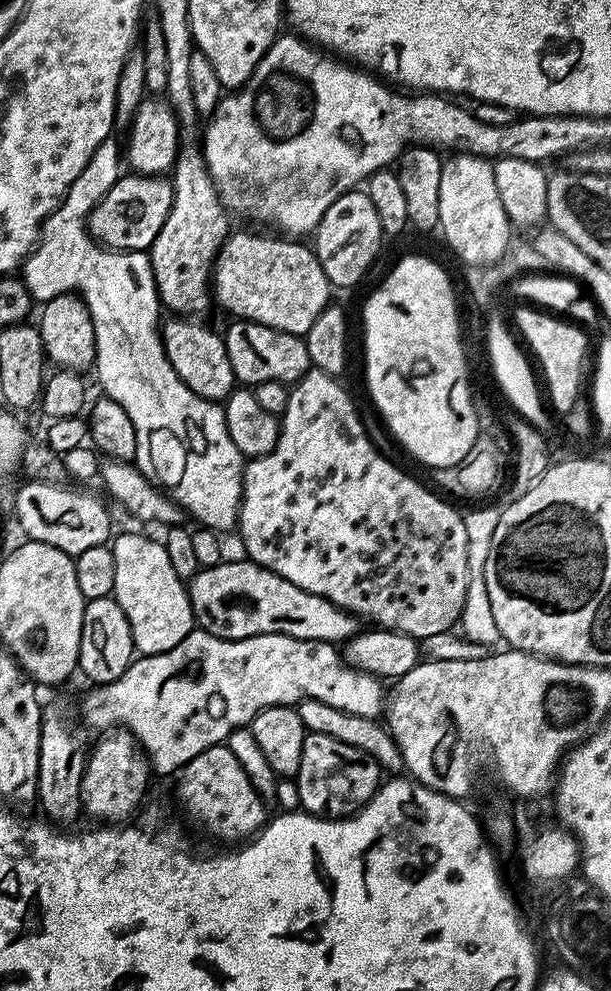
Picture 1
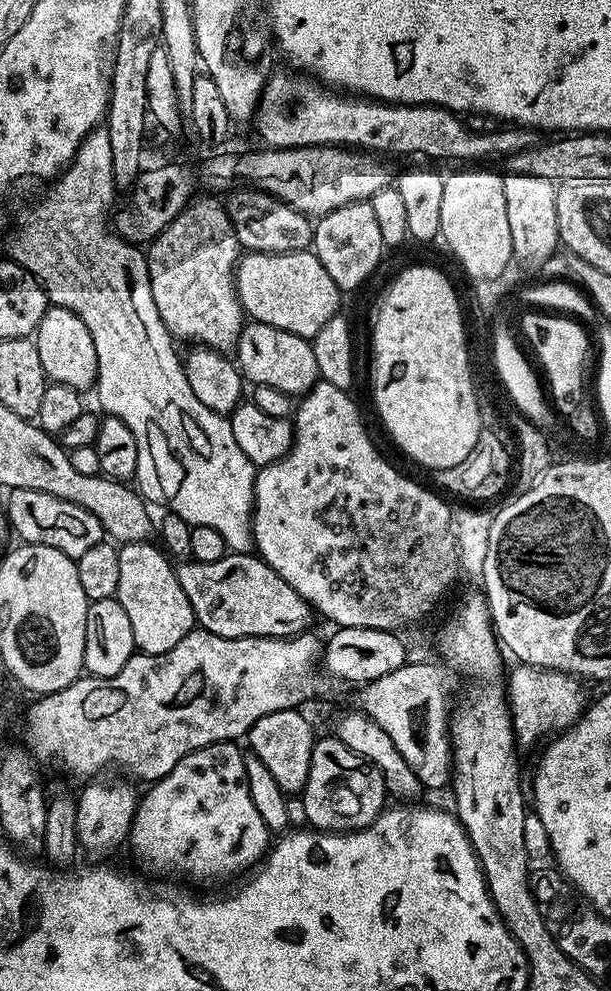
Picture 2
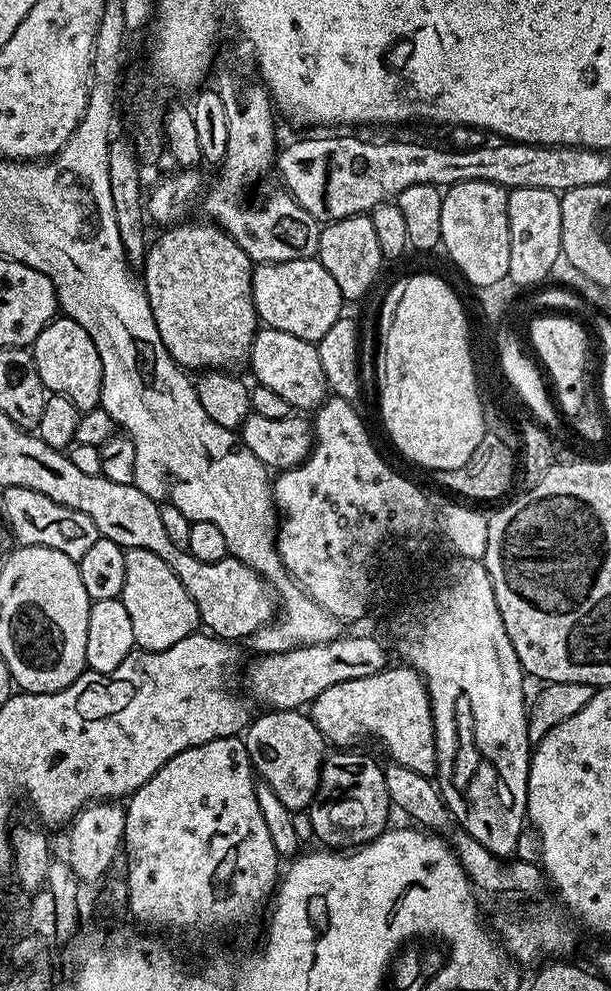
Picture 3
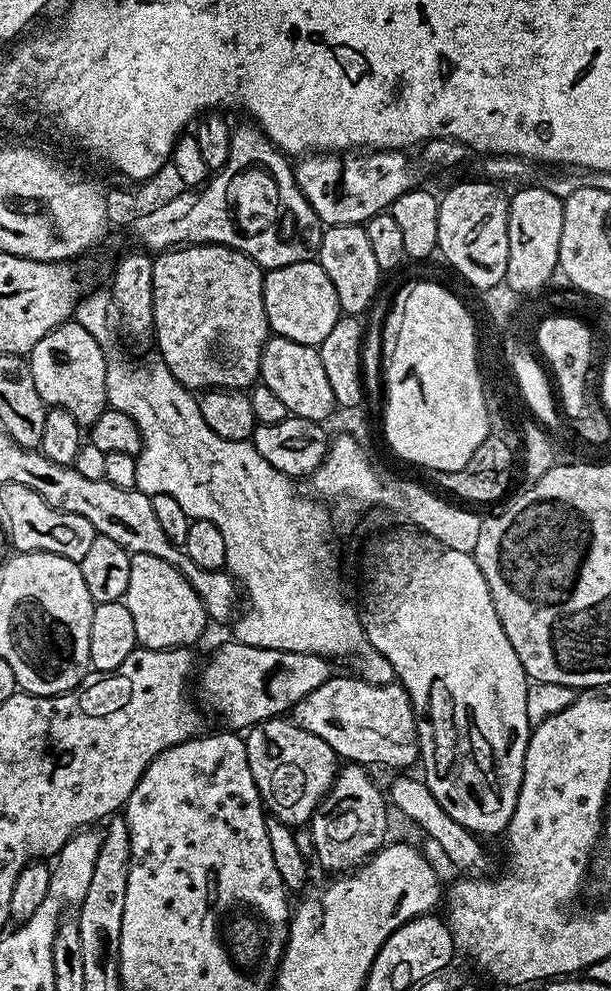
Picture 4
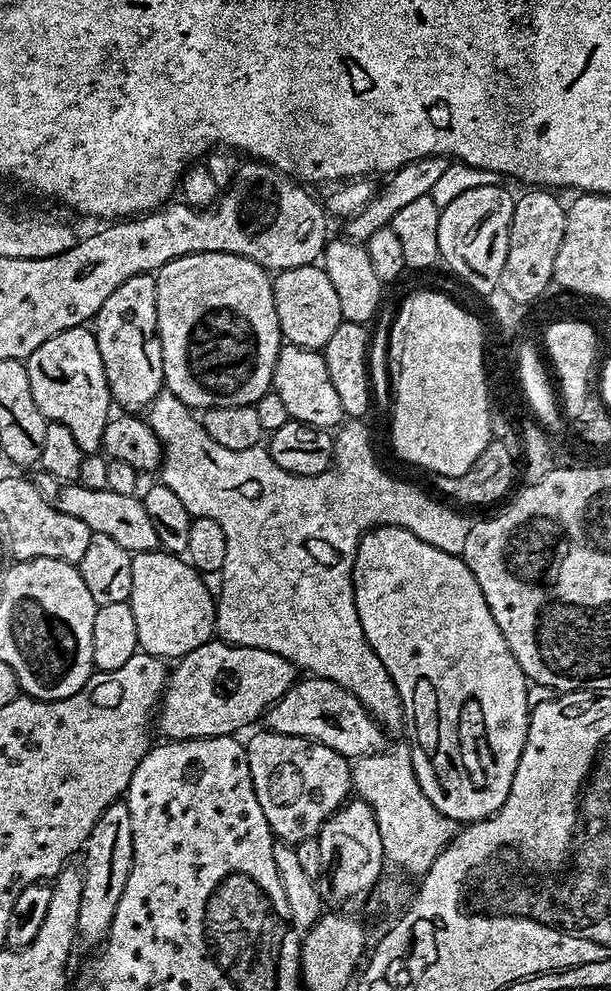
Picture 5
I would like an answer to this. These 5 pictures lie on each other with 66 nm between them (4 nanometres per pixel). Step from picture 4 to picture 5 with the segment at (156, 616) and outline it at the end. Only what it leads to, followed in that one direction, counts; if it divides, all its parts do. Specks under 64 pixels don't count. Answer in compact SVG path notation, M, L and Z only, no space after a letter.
M163 550L137 552L132 557L132 598L138 648L172 662L213 639L216 631L214 592L204 585L205 577L187 559Z

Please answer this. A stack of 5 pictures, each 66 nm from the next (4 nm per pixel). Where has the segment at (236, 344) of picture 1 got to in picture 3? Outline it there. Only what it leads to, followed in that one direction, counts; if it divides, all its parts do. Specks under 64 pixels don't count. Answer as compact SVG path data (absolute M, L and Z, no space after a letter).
M264 326L257 331L256 341L252 344L251 368L256 375L256 384L266 386L266 390L274 390L274 394L286 398L288 405L301 413L311 413L330 395L316 344L310 340L294 338L294 334L286 334L286 330Z

